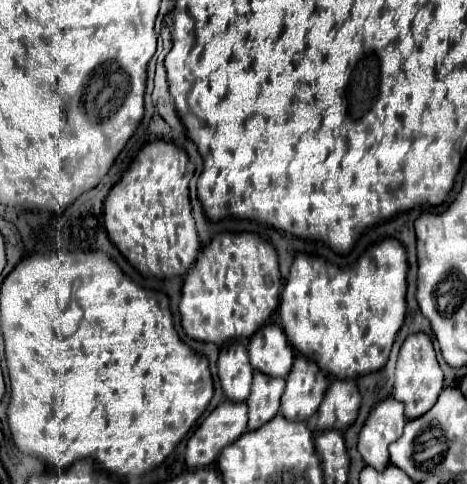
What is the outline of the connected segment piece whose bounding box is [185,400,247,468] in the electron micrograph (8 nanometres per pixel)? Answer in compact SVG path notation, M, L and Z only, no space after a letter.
M221 402L187 440L185 464L189 468L211 466L219 452L247 430L247 404Z

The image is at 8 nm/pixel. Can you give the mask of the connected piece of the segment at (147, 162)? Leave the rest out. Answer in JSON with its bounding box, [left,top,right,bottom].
[105,140,199,278]

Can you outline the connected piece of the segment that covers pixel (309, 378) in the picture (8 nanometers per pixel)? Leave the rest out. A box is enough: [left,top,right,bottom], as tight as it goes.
[281,356,327,420]

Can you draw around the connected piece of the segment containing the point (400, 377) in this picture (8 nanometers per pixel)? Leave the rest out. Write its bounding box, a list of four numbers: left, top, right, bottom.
[393,332,443,420]

